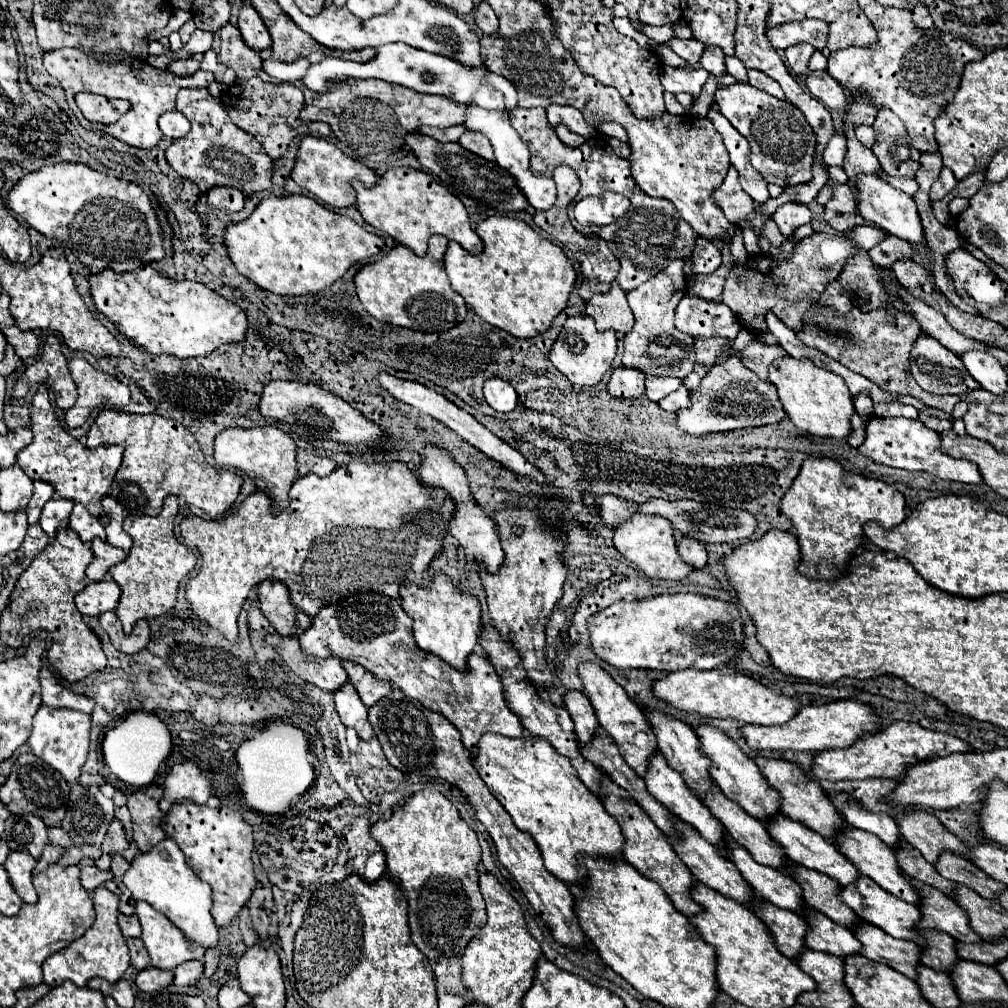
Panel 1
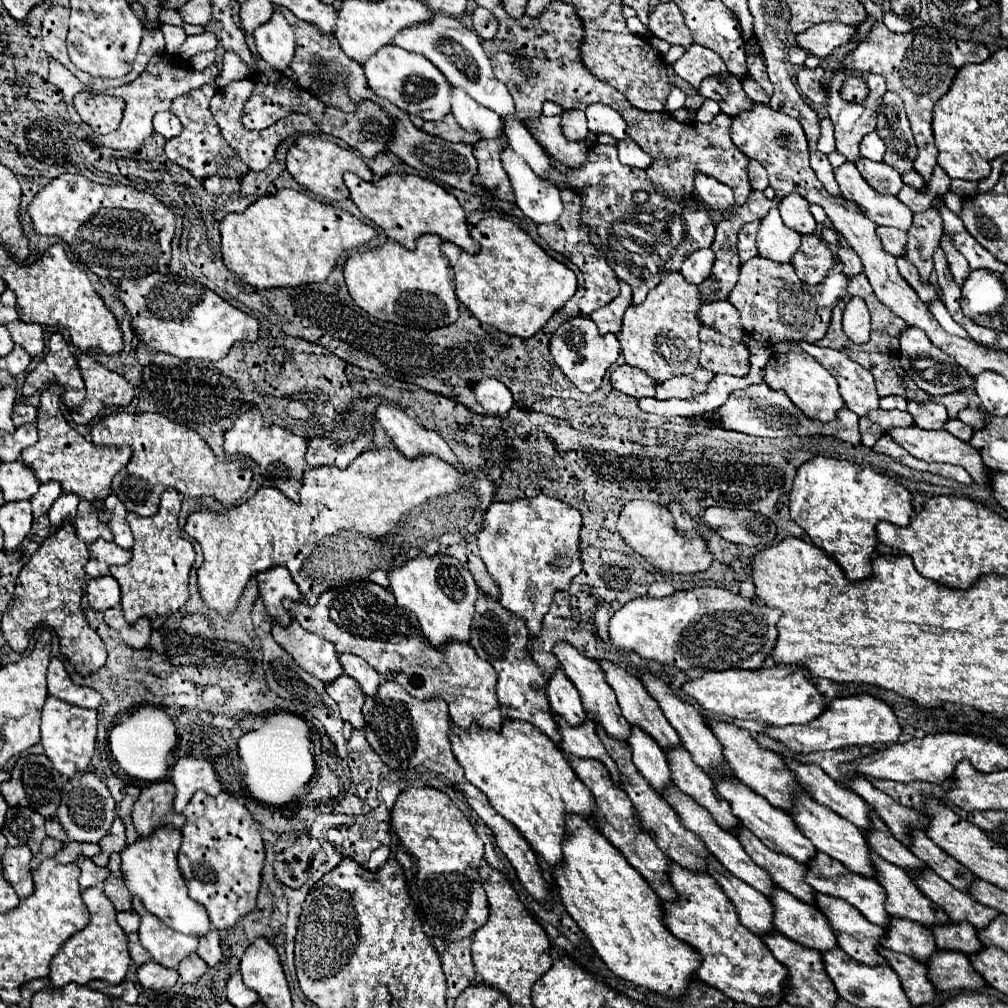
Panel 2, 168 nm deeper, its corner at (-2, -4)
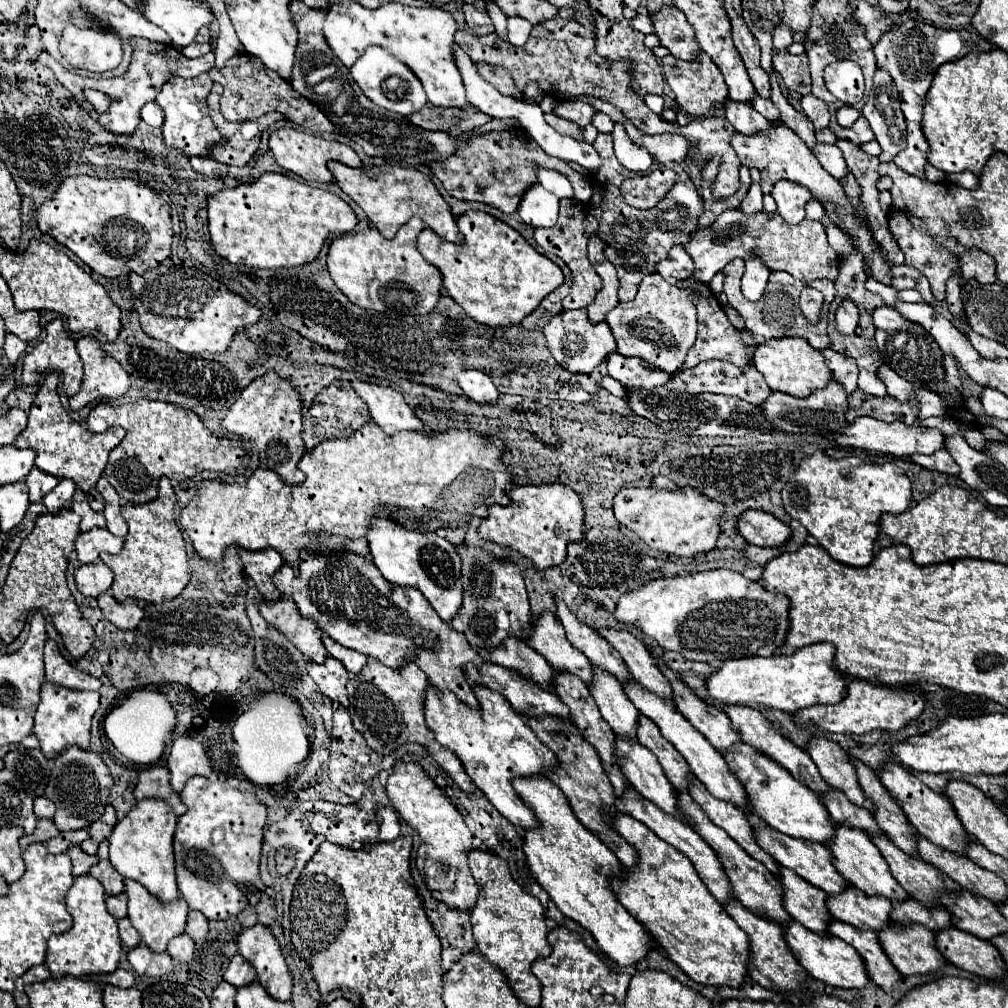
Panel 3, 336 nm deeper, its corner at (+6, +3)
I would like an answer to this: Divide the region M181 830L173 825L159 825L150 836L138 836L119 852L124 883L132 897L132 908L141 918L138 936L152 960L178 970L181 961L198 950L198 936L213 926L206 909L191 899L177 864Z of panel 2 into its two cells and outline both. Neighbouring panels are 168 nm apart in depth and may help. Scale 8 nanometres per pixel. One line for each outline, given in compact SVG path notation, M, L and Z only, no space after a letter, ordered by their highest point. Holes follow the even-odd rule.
M159 825L150 836L138 836L119 852L124 883L132 896L139 897L144 907L166 926L187 935L201 936L209 933L213 926L206 909L191 899L177 864L181 845L181 830L173 825Z
M132 897L132 908L141 918L138 936L152 960L178 970L181 961L198 950L198 936L179 933L152 915L139 897Z

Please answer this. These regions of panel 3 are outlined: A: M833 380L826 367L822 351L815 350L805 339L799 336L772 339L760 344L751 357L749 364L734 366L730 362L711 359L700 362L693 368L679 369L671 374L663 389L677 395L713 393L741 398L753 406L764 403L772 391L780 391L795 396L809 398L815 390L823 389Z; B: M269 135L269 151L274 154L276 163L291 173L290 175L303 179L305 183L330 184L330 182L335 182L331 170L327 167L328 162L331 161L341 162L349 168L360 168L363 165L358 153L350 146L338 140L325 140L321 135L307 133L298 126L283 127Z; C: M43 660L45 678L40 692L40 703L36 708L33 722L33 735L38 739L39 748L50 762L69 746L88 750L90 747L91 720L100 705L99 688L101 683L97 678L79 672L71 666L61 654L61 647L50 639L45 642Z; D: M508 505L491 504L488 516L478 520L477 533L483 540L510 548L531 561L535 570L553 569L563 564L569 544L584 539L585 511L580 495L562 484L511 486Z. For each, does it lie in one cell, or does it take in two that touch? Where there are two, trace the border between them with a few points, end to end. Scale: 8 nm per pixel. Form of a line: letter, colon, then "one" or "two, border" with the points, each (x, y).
A: two, border (750, 361), (764, 378), (765, 383), (773, 390)
B: one
C: two, border (47, 681), (70, 689), (98, 691)
D: one

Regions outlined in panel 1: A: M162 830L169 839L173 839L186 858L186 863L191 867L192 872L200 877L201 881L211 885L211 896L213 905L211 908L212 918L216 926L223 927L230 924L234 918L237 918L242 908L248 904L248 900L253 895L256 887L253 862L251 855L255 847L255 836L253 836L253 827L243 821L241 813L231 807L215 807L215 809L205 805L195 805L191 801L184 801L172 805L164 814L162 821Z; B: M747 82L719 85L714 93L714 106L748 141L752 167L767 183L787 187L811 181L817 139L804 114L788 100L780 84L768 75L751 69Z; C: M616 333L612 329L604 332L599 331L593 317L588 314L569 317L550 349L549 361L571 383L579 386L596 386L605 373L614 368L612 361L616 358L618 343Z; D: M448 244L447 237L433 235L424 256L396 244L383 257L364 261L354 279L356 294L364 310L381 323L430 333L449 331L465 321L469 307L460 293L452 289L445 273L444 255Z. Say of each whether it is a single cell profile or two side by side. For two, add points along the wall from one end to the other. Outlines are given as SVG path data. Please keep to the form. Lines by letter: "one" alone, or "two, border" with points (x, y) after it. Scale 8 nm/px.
A: one
B: two, border (747, 82), (766, 92), (784, 100)
C: one
D: one

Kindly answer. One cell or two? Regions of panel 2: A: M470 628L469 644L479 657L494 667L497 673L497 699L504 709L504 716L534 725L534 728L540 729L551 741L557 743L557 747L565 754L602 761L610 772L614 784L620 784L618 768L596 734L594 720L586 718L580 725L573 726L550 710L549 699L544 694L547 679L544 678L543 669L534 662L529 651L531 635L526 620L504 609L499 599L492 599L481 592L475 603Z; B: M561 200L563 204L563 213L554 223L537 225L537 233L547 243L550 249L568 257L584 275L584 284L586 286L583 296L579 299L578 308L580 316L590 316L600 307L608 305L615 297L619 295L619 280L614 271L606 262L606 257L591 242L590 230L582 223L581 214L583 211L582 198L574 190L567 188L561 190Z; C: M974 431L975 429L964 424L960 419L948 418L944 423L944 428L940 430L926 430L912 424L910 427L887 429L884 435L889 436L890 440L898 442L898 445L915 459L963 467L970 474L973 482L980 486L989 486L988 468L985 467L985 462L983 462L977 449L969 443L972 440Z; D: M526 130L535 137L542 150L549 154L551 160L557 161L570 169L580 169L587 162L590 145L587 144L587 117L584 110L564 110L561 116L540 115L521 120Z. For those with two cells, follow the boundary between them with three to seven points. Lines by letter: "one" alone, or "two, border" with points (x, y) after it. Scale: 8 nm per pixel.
A: two, border (554, 714), (553, 718), (556, 722), (559, 738), (557, 744)
B: one
C: two, border (942, 429), (955, 436), (968, 442)
D: two, border (561, 116), (560, 128), (563, 136), (567, 140), (585, 140)

